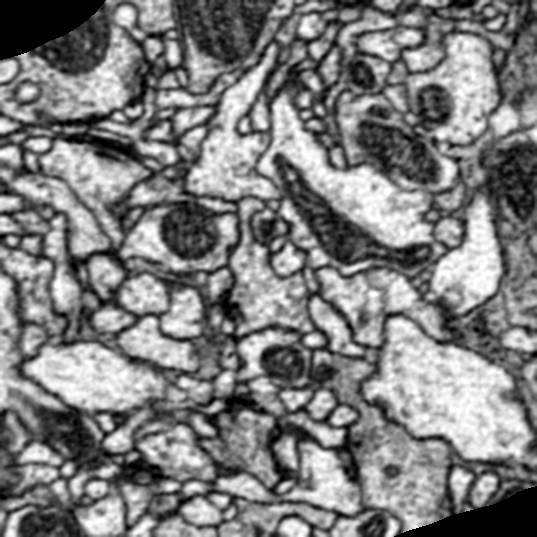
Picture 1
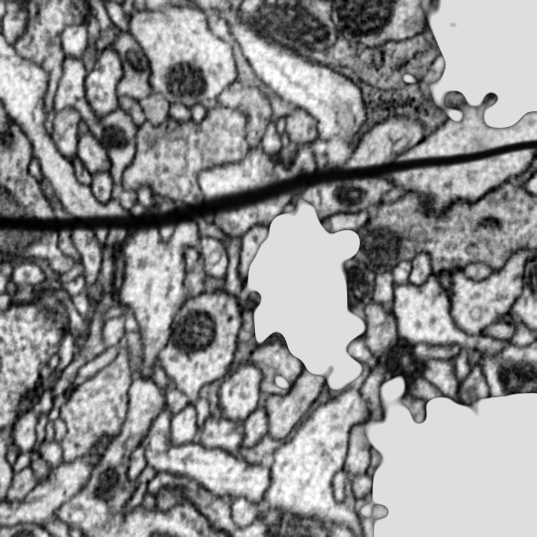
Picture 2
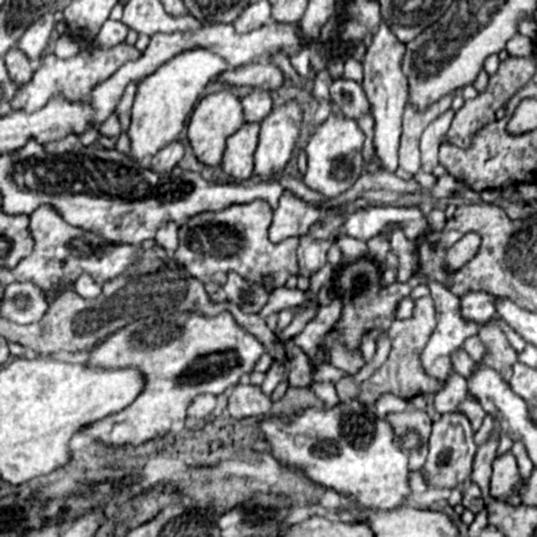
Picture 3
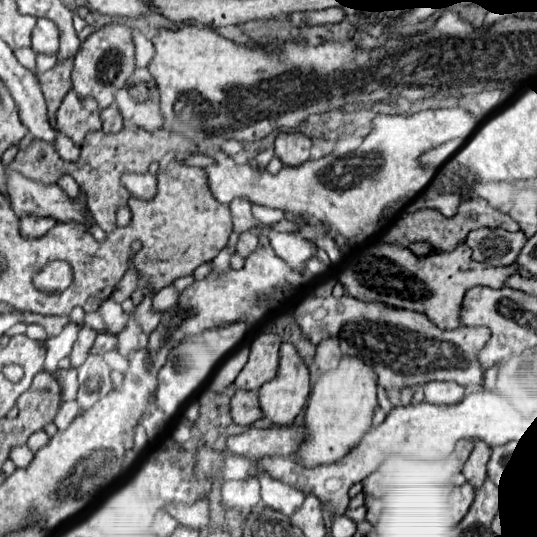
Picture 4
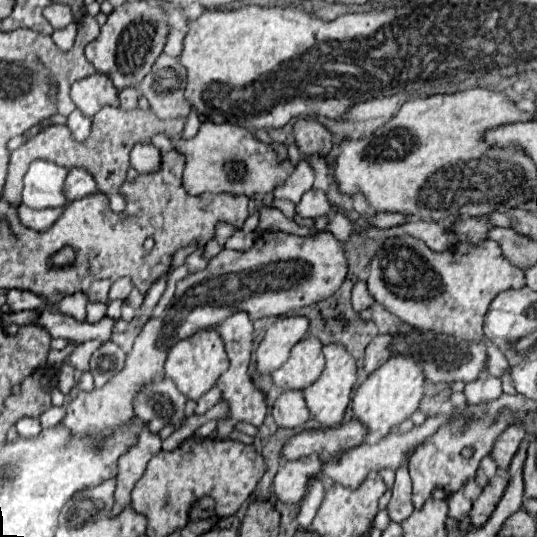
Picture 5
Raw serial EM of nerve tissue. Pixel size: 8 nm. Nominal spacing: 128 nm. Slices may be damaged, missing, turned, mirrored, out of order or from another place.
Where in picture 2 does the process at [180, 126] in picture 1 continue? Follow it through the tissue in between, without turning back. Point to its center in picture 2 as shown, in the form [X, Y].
[83, 238]

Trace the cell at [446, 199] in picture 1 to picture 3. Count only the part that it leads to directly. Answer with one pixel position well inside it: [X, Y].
[402, 374]

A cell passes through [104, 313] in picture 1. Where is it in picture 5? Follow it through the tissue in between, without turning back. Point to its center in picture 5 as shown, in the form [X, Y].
[291, 411]

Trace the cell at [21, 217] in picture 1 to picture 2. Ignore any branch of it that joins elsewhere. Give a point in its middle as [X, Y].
[137, 463]

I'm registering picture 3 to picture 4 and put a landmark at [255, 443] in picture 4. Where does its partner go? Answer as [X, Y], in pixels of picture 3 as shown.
[235, 73]

